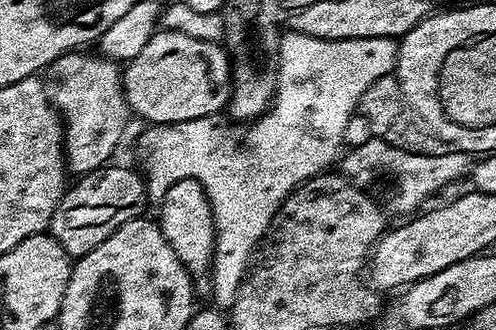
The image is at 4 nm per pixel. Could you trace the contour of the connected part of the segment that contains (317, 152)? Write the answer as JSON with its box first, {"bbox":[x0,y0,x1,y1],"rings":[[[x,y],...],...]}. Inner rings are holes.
{"bbox":[141,30,397,309],"rings":[[[286,30],[281,35],[281,44],[279,45],[279,53],[277,54],[277,91],[273,95],[273,102],[268,111],[261,116],[260,119],[250,122],[249,127],[245,131],[245,139],[237,139],[237,135],[225,123],[217,123],[219,121],[217,115],[208,115],[207,117],[195,117],[195,121],[183,121],[182,123],[159,123],[156,125],[146,126],[145,132],[141,135],[141,159],[145,162],[143,166],[143,175],[147,180],[149,188],[150,200],[160,201],[164,194],[167,193],[171,185],[175,185],[177,181],[184,178],[194,178],[199,181],[203,189],[206,191],[206,197],[210,201],[210,207],[213,210],[214,229],[216,235],[214,237],[214,253],[212,262],[212,290],[211,298],[217,303],[216,306],[221,309],[232,307],[237,290],[242,281],[245,280],[245,273],[249,269],[249,264],[261,242],[261,238],[265,236],[265,230],[269,228],[269,223],[275,217],[275,213],[281,208],[281,203],[291,194],[296,187],[306,183],[309,179],[314,179],[317,175],[322,174],[335,160],[338,158],[339,152],[342,150],[341,142],[345,139],[345,130],[349,127],[349,118],[355,115],[355,112],[361,106],[361,98],[363,93],[367,93],[367,89],[371,89],[371,85],[379,77],[394,74],[397,66],[397,39],[388,39],[387,37],[367,37],[366,39],[320,39],[319,37],[307,37],[298,31]]]}

